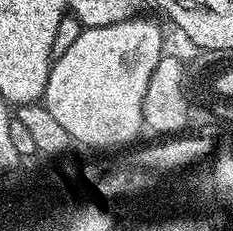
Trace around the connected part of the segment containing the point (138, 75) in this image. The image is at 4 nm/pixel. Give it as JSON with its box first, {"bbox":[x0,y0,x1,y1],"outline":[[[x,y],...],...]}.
{"bbox":[42,16,165,149],"outline":[[[147,16],[131,17],[129,21],[114,23],[110,27],[94,27],[93,29],[84,29],[78,35],[78,39],[66,51],[66,55],[55,58],[52,63],[52,70],[48,72],[48,82],[46,91],[42,98],[44,108],[54,115],[54,119],[68,133],[73,142],[81,141],[84,145],[93,145],[96,149],[112,149],[115,145],[128,145],[144,129],[144,116],[142,115],[142,99],[146,99],[146,87],[150,83],[150,75],[154,75],[154,67],[158,67],[160,58],[165,56],[164,33],[152,21],[147,21]]]}

